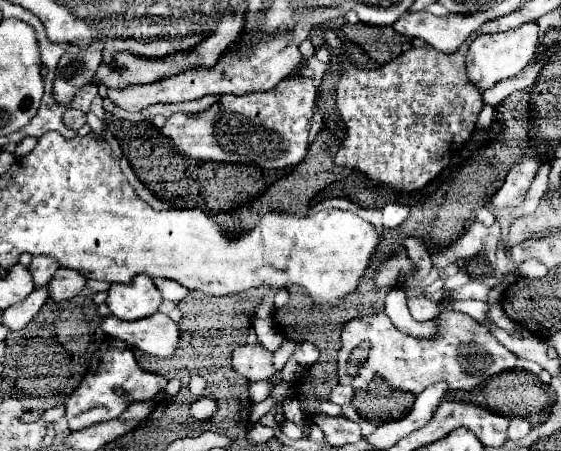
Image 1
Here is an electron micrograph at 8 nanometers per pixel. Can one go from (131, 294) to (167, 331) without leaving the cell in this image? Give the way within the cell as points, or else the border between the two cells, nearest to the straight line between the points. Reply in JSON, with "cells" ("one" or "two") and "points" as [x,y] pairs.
{"cells":"two","points":[[112,314],[115,317],[122,319],[123,321],[134,321],[141,320],[143,317],[152,316],[153,313],[156,313],[159,310]]}

